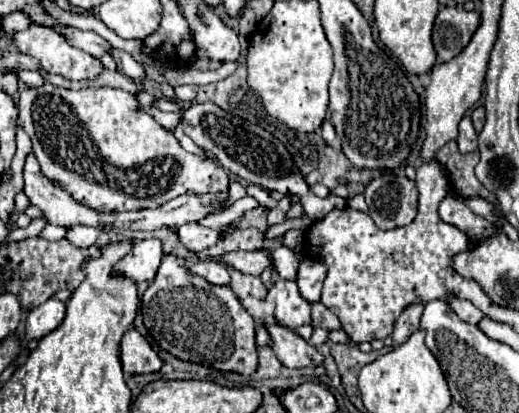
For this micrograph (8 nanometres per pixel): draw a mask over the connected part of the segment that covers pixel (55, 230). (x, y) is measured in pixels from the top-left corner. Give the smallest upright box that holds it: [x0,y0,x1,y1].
[39,225,67,241]

